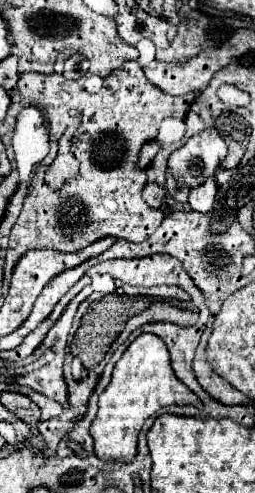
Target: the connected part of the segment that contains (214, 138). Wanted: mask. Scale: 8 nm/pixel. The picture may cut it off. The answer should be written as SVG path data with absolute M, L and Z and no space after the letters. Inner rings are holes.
M205 129L197 135L193 135L183 147L175 149L167 161L167 167L179 185L187 185L193 189L193 187L203 185L209 177L213 177L225 157L227 157L227 145L221 139L221 135L215 129Z

